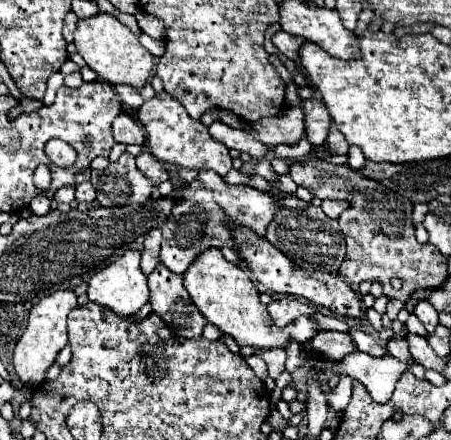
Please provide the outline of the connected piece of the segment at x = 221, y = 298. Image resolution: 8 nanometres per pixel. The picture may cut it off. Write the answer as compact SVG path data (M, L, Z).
M216 247L200 253L196 261L184 271L182 277L190 299L194 301L198 311L206 317L206 321L216 325L222 333L234 337L234 341L240 347L244 345L260 347L260 349L286 347L290 339L296 339L298 343L308 343L318 333L318 323L312 317L304 317L304 315L298 317L296 323L290 323L284 329L276 329L276 325L272 325L272 319L268 317L266 305L260 303L256 285L246 277L246 273L238 265L226 261L220 249Z

